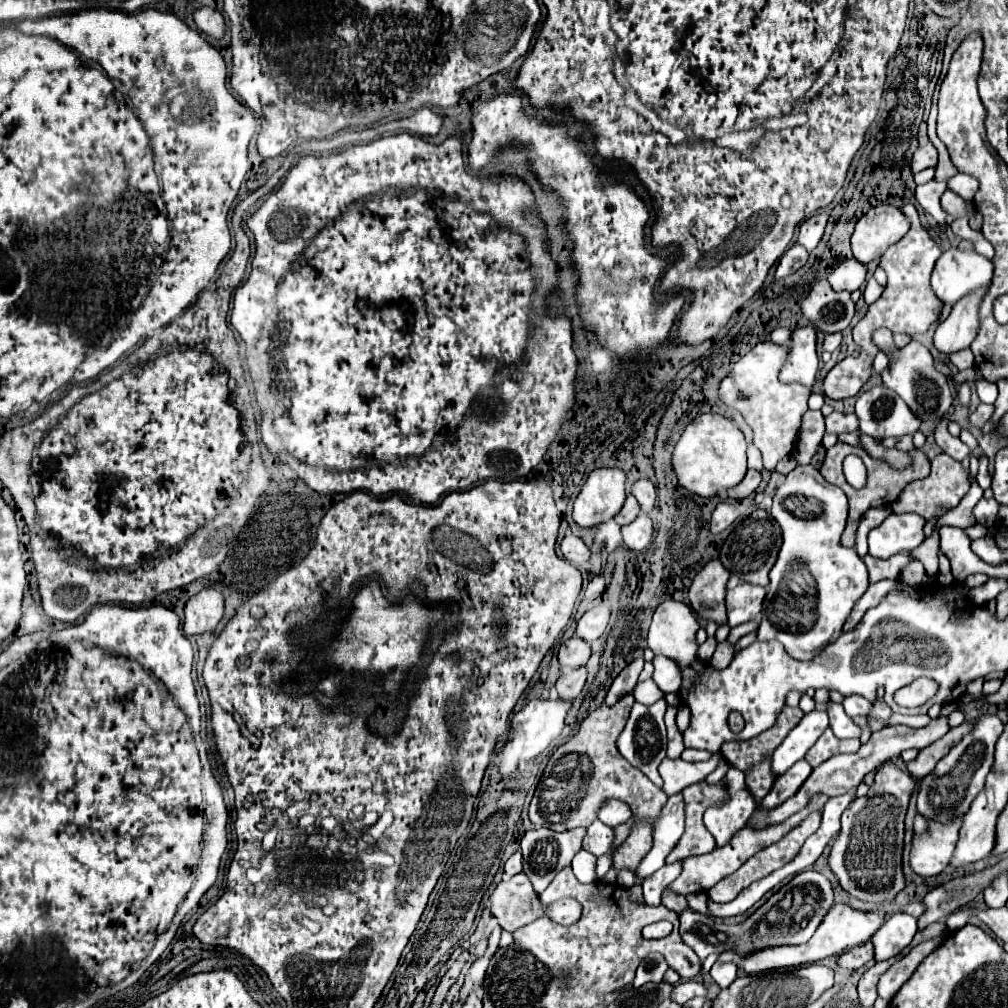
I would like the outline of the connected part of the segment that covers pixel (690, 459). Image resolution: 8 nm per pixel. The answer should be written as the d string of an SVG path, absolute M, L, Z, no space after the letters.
M699 415L683 431L673 451L673 471L679 483L695 495L713 497L721 489L735 487L741 483L747 471L747 443L739 427L723 415Z

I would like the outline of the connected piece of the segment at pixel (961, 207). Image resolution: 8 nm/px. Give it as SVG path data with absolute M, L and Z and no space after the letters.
M947 189L941 197L941 207L953 215L953 217L963 217L965 215L965 199L961 199L955 191Z

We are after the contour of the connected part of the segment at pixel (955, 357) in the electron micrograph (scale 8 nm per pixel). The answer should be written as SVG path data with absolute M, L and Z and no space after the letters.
M970 348L951 354L949 359L950 362L955 365L959 371L972 368L974 365L974 355Z

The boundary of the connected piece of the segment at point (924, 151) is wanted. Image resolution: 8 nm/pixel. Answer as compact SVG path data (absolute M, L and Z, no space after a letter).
M931 143L919 147L913 153L913 159L911 159L911 171L913 173L919 173L919 171L933 167L933 165L937 165L937 149Z

